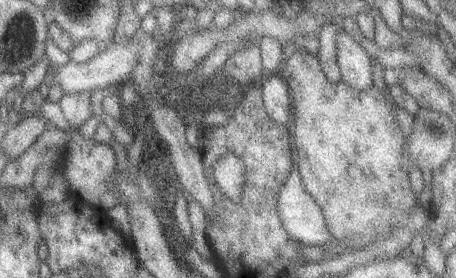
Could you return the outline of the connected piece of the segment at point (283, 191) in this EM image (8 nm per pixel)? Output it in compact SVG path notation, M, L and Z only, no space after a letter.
M295 164L277 194L278 219L291 239L320 248L330 239L318 205L304 190Z

